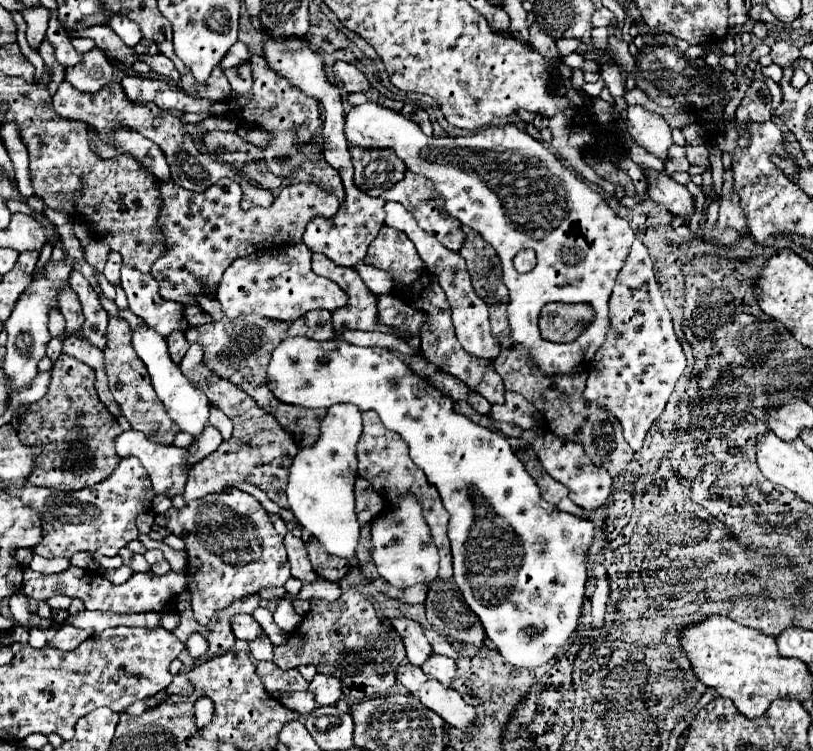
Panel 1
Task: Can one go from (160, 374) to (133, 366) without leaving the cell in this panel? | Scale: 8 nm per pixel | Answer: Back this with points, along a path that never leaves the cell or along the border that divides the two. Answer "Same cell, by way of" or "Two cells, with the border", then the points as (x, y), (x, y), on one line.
Two cells, with the border (132, 332), (133, 349), (141, 358), (141, 361), (145, 363), (153, 387), (157, 392), (157, 397), (165, 405), (167, 415), (181, 429), (181, 432)

